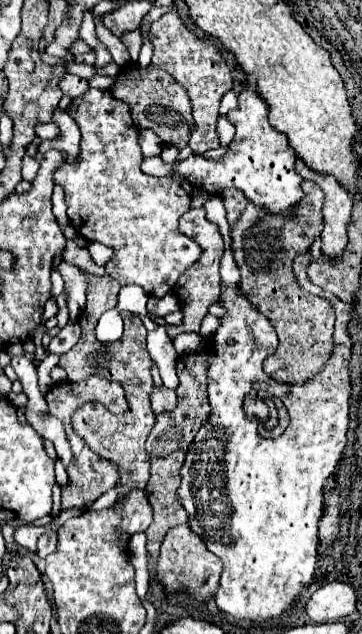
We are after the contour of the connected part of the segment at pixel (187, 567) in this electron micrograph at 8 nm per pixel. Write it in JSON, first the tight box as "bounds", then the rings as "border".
{"bounds":[156,524,222,602],"border":[[[188,524],[176,526],[166,534],[164,544],[160,548],[158,576],[156,576],[158,584],[164,590],[192,594],[194,598],[208,602],[220,590],[220,574],[222,574],[222,560],[204,546],[202,536],[194,534]]]}

